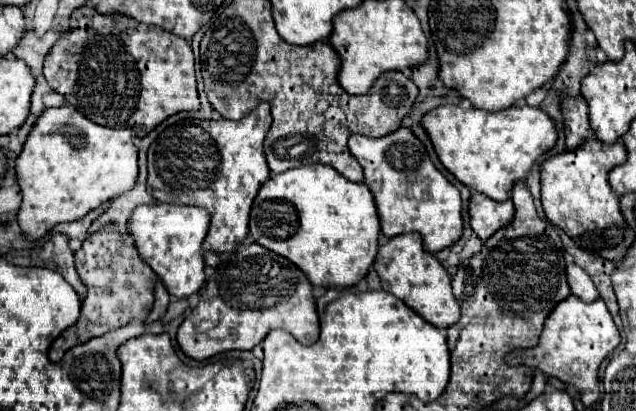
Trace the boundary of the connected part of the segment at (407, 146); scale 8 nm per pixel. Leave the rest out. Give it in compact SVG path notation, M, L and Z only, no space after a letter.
M400 128L382 138L354 134L348 140L348 148L364 170L364 184L374 196L380 230L386 238L406 232L418 232L422 236L424 250L430 254L436 254L460 240L460 192L434 168L422 142L408 128Z

